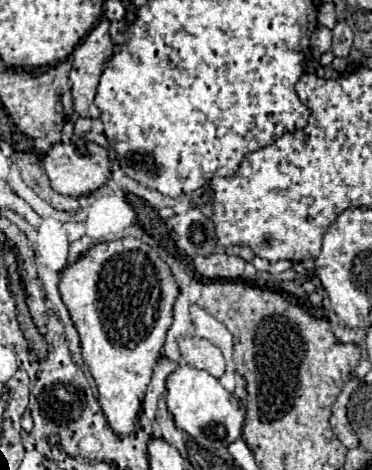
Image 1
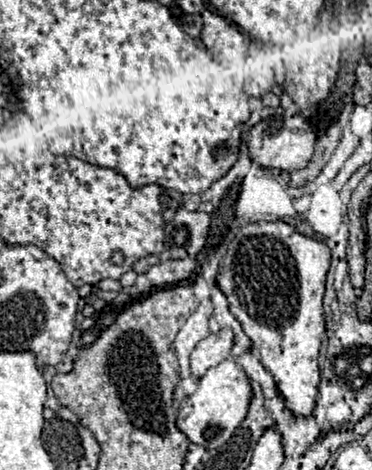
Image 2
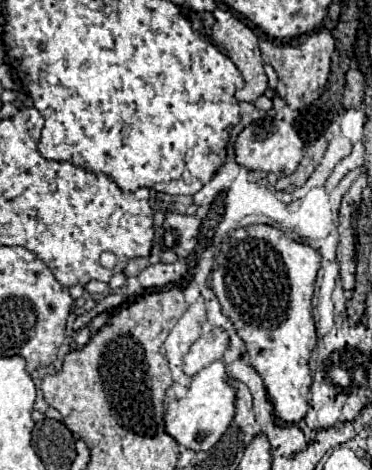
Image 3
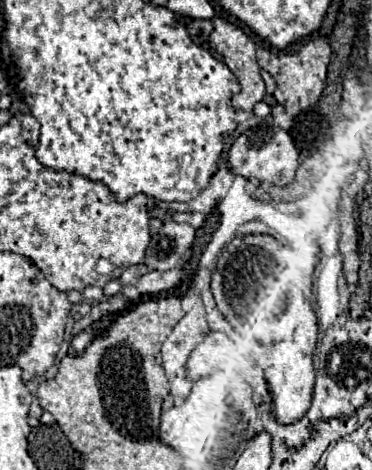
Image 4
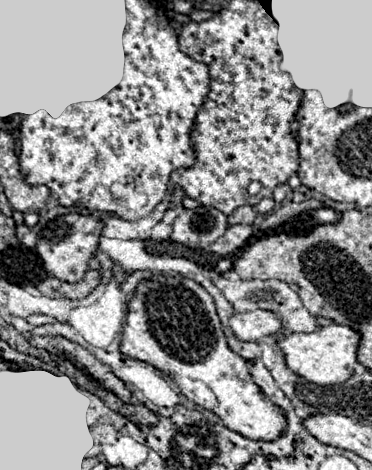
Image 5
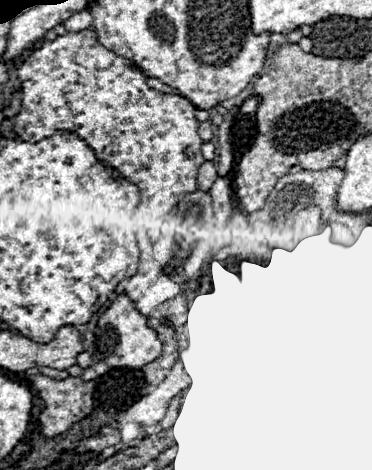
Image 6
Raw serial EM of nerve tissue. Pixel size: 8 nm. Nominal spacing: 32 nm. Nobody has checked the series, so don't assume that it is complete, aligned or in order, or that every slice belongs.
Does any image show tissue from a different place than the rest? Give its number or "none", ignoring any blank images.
none

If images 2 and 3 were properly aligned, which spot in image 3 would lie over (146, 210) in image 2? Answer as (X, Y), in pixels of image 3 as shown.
(136, 212)

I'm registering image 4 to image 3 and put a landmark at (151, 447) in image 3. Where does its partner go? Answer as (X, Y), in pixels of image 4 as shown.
(148, 454)

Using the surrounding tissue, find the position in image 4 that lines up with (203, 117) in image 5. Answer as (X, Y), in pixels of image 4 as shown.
(79, 184)

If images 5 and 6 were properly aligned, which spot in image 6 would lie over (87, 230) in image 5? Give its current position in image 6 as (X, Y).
(121, 316)

